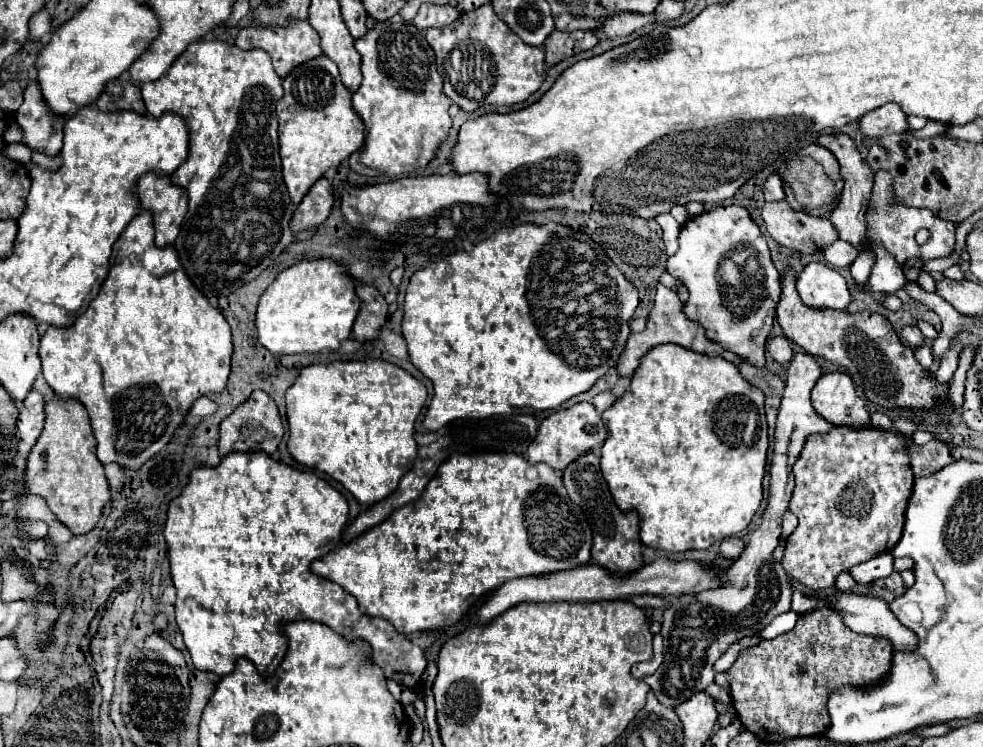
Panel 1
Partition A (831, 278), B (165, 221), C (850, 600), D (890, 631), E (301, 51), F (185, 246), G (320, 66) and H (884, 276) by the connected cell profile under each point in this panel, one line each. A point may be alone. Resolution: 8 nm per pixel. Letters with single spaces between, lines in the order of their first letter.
A
B
C D
E
F
G
H

